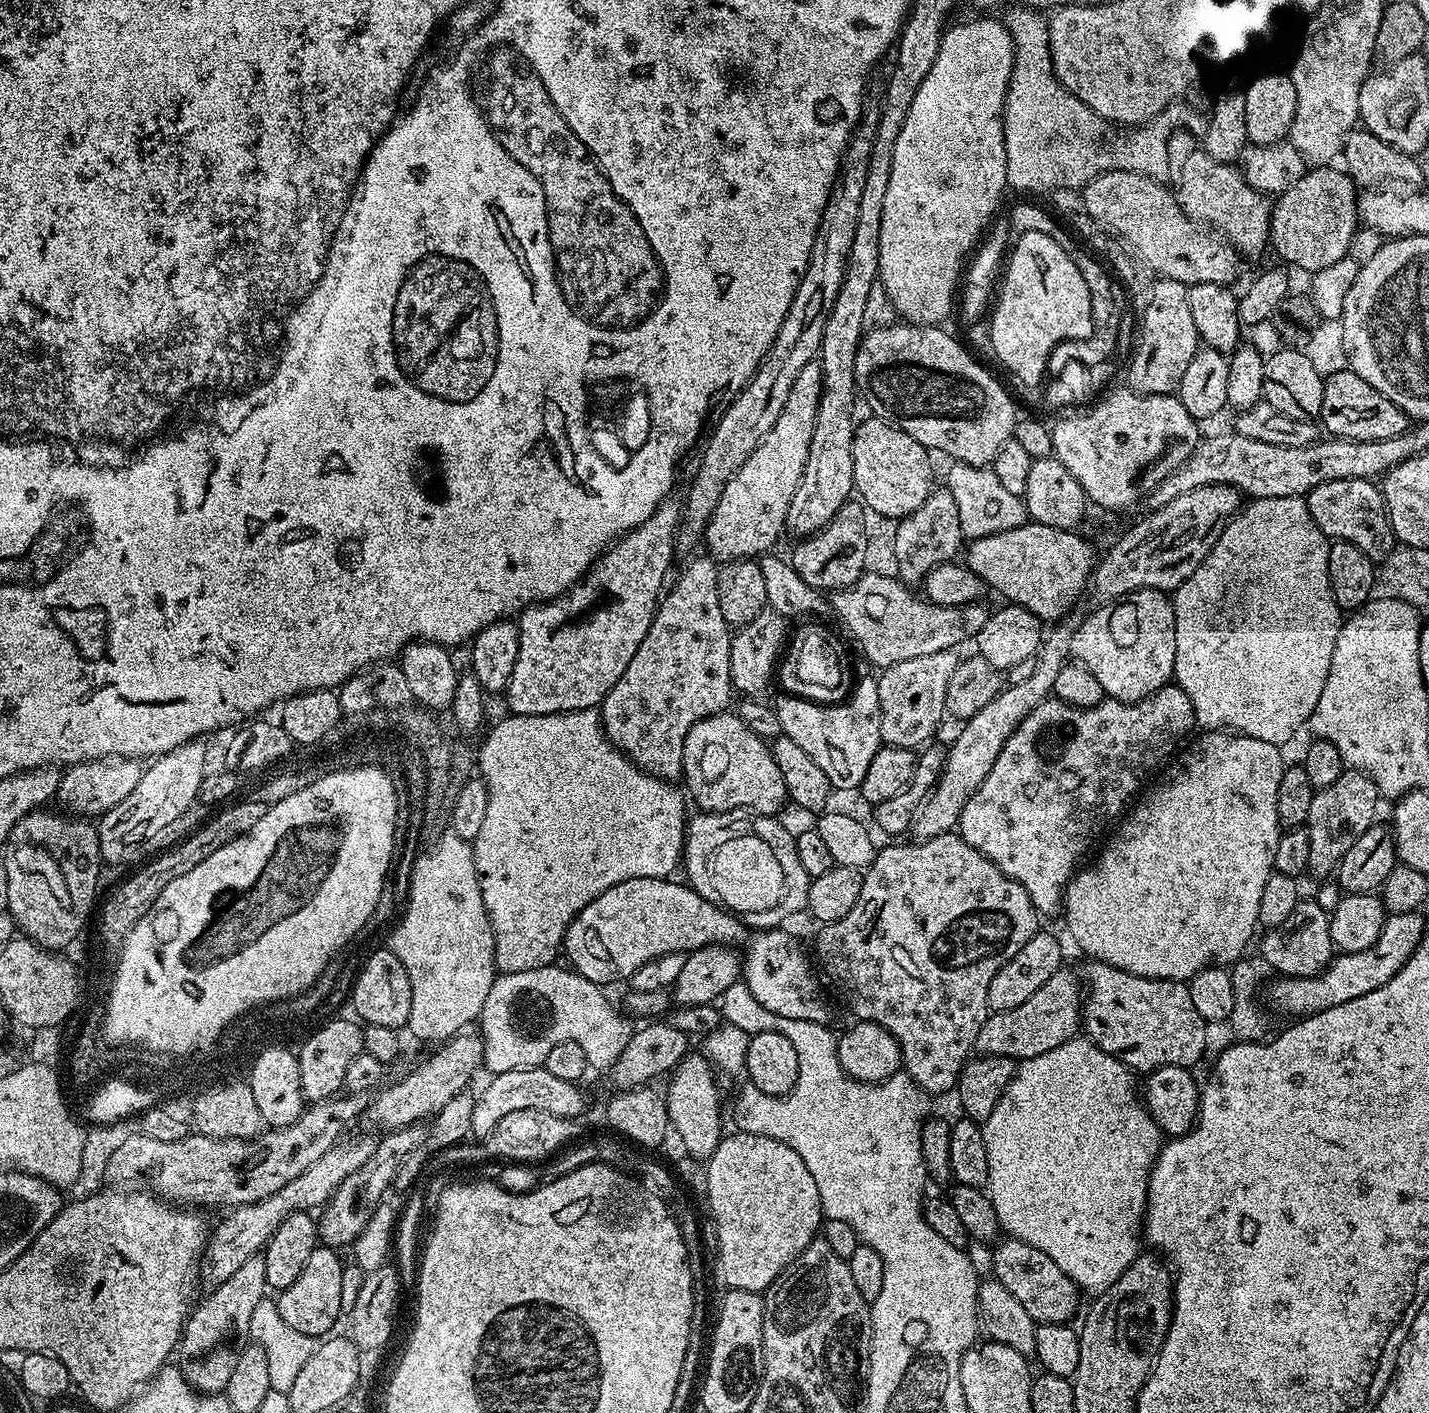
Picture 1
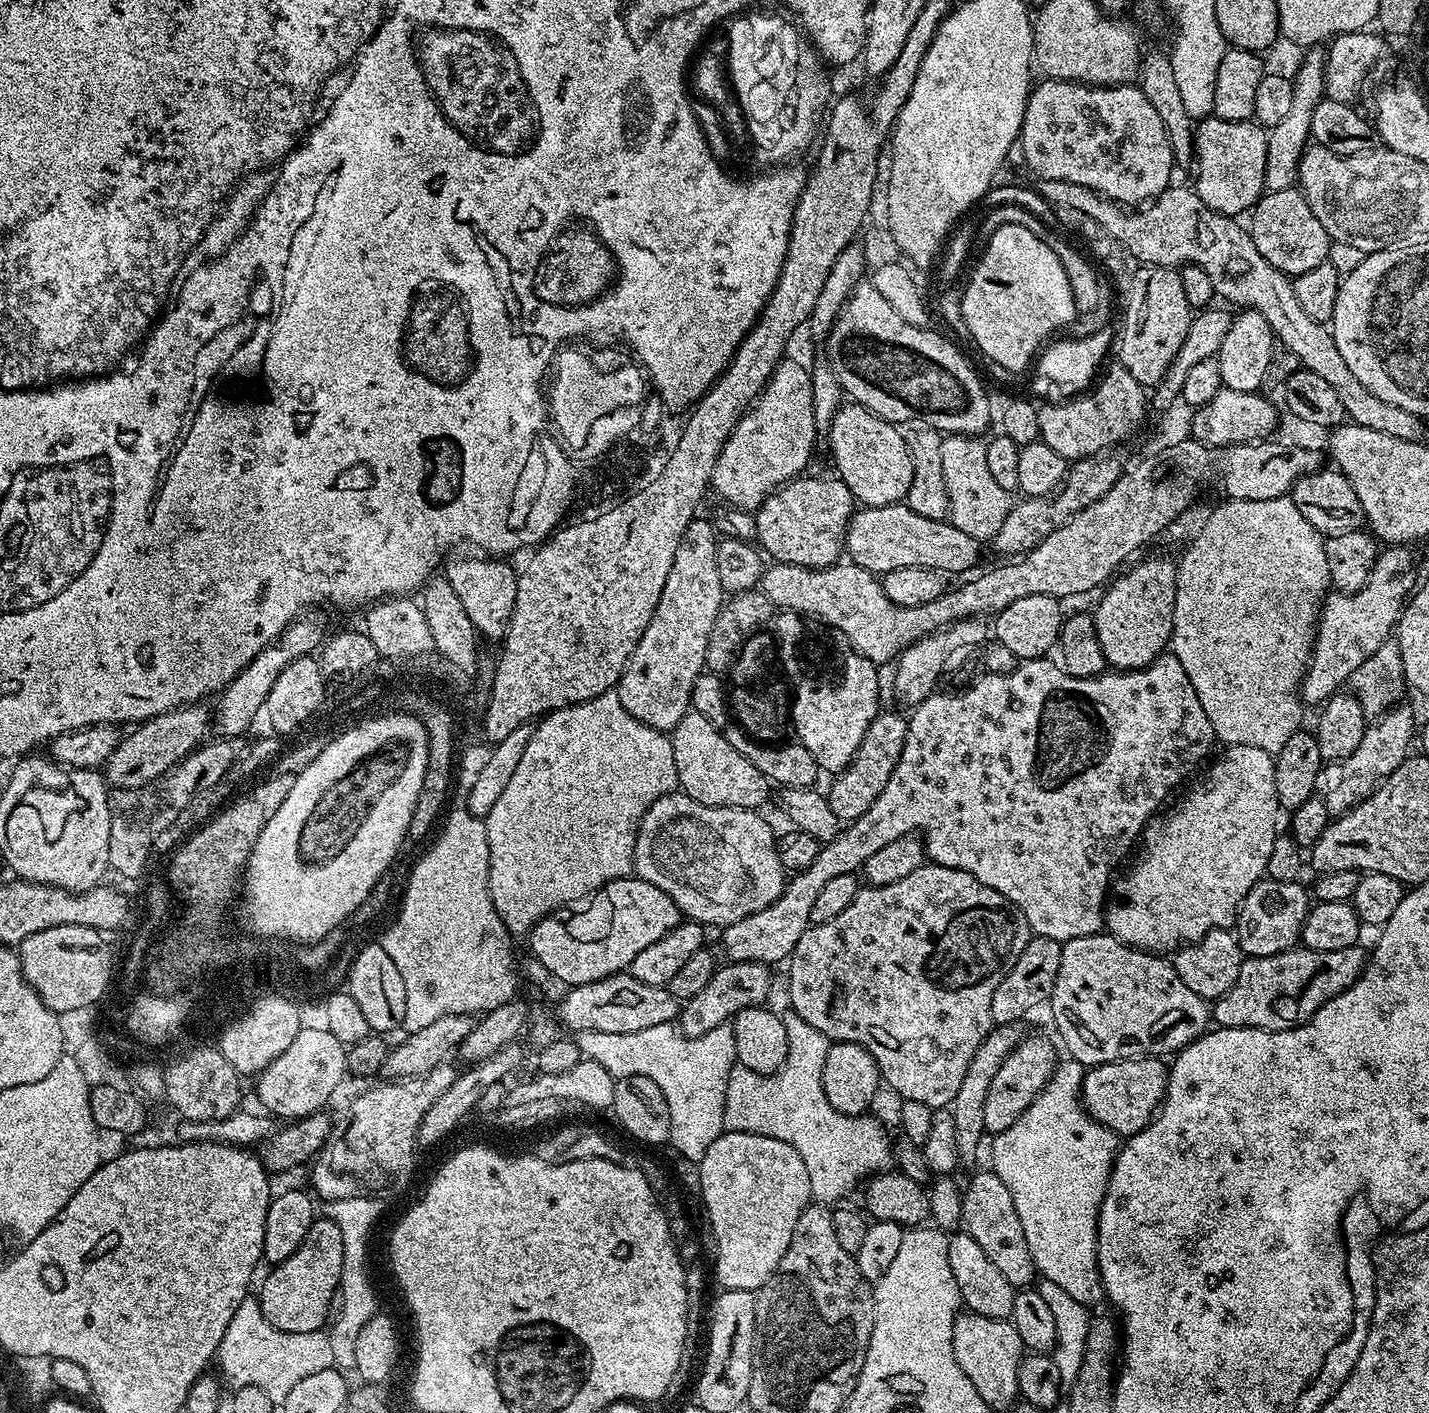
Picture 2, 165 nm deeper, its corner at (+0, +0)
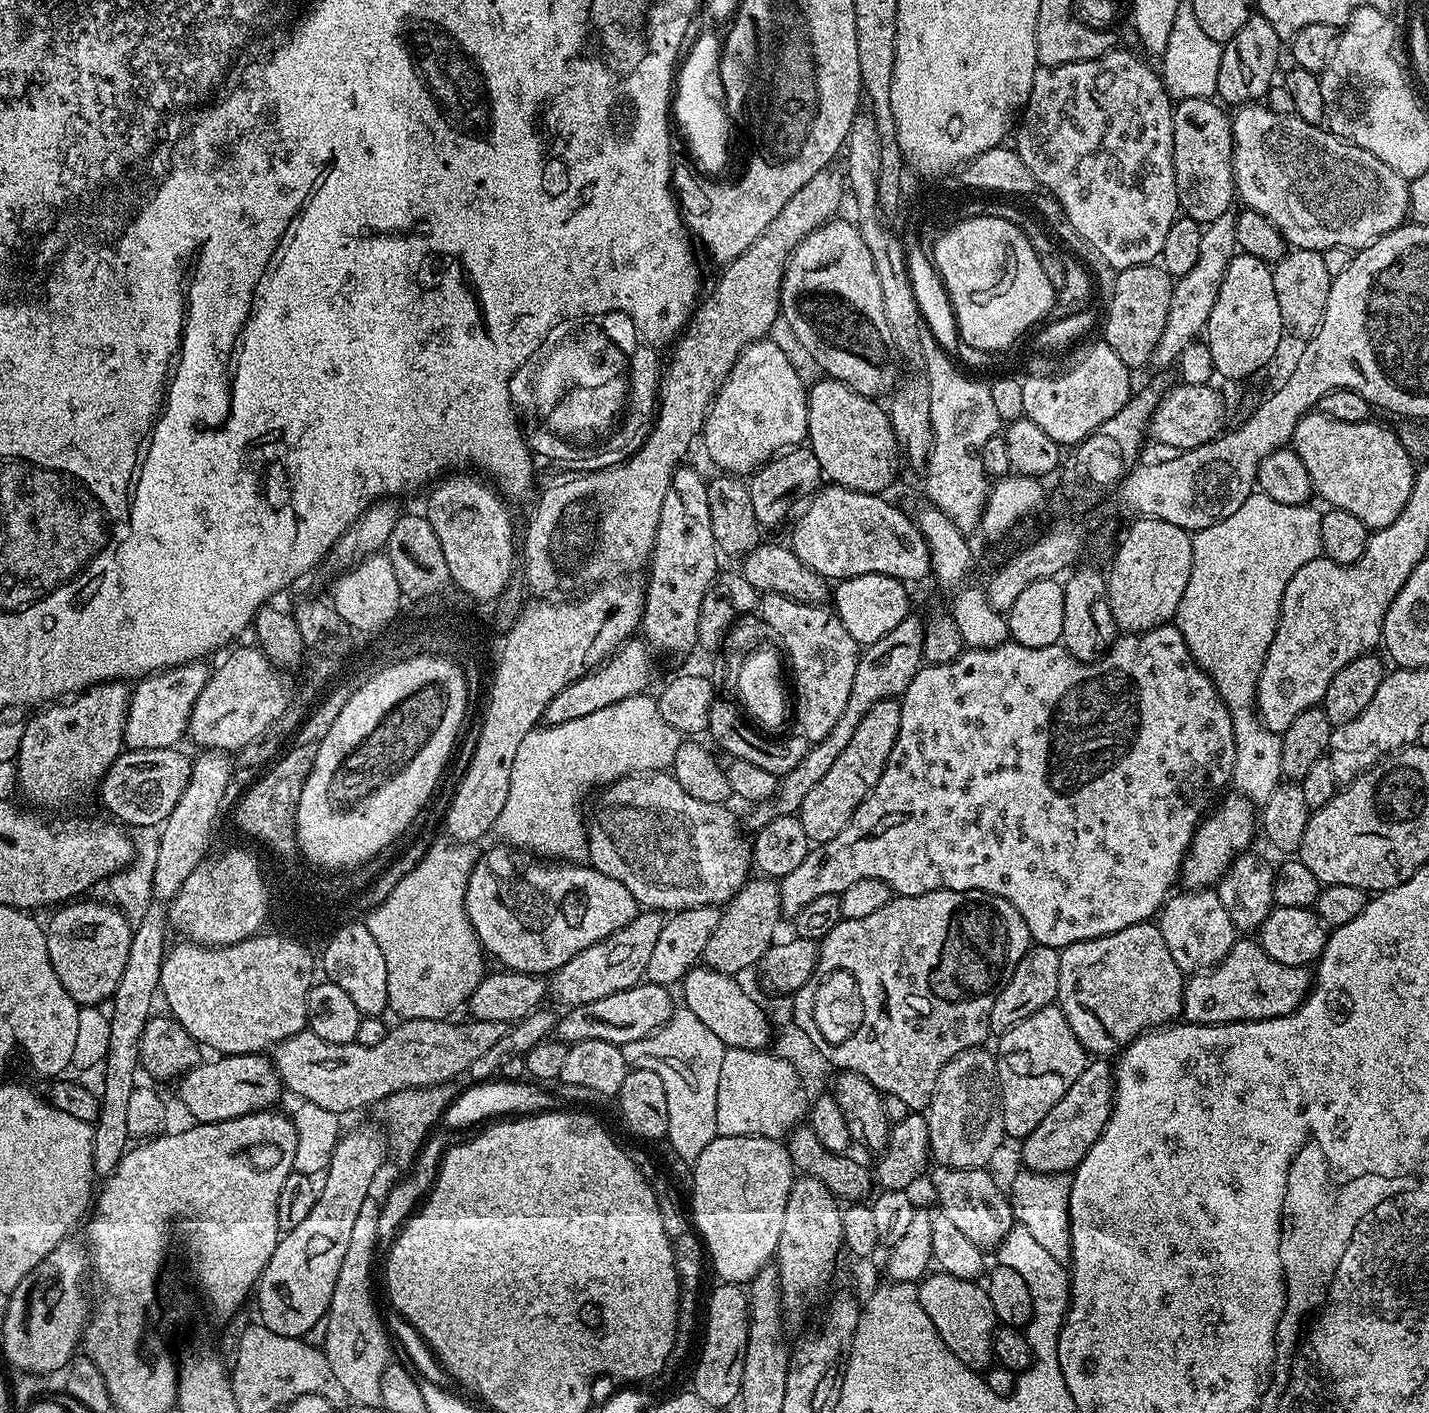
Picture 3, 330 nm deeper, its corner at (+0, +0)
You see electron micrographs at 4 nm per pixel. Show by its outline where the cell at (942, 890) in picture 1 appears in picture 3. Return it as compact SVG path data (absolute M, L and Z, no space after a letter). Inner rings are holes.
M945 888L921 896L896 896L888 900L886 906L874 910L874 914L867 918L840 919L838 926L834 926L834 930L830 930L830 934L826 934L826 938L819 941L814 974L791 997L791 1019L806 1032L814 1045L818 1046L818 1050L829 1060L833 1069L856 1072L862 1078L868 1079L884 1096L894 1094L897 1098L902 1098L909 1110L924 1110L932 1101L936 1083L946 1062L966 1050L981 1047L985 1043L984 1039L990 1036L990 1010L994 1010L998 994L1002 994L1006 982L1010 982L1014 966L1018 966L1022 954L1026 954L1029 946L1028 927L1022 914L1018 914L1018 910L1010 906L1010 902L997 896L985 892L959 892Z

